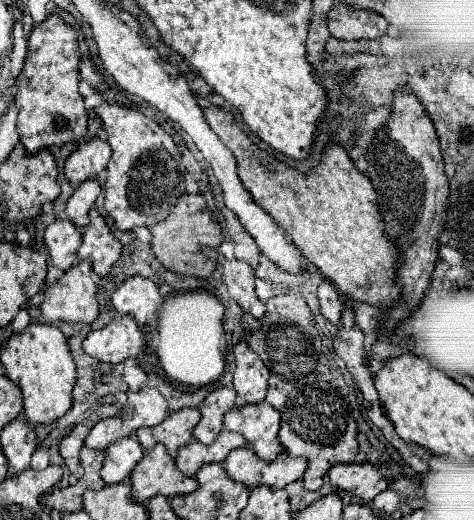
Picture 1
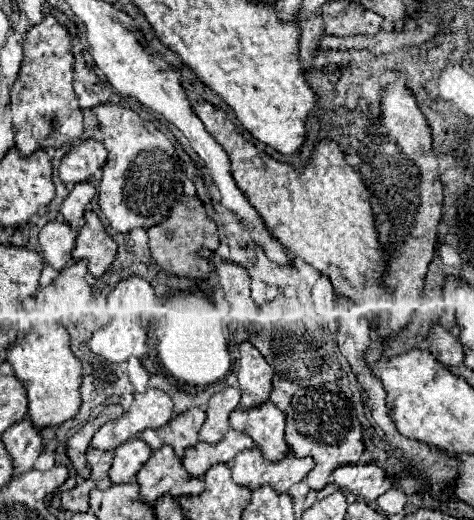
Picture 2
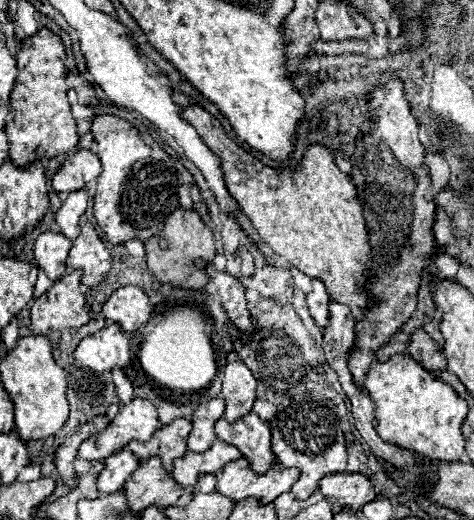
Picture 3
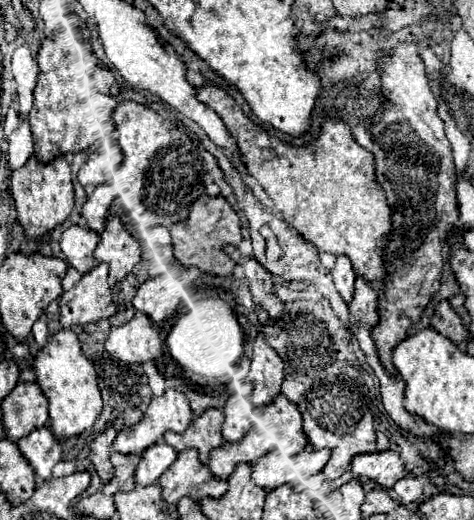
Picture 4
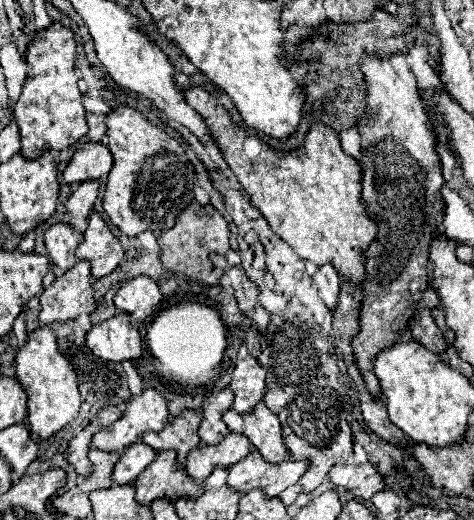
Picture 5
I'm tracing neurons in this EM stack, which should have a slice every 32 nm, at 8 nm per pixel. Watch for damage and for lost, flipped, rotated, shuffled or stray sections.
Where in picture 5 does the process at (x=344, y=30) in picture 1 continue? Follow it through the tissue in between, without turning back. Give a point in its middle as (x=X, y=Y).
(x=345, y=3)

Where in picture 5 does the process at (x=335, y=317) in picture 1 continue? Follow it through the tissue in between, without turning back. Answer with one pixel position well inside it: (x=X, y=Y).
(x=329, y=283)

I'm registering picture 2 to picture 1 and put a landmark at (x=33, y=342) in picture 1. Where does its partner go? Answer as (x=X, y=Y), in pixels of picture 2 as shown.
(x=38, y=341)

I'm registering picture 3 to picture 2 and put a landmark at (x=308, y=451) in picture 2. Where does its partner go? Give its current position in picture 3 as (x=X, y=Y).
(x=293, y=460)

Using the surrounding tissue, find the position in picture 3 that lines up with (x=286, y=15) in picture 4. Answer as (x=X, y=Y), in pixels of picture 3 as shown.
(x=268, y=33)

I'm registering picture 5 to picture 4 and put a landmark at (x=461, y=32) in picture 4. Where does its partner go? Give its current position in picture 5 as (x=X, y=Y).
(x=454, y=47)

